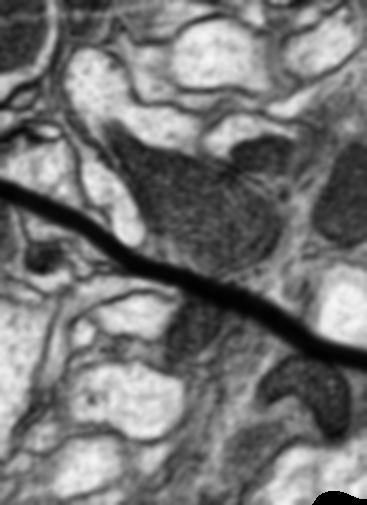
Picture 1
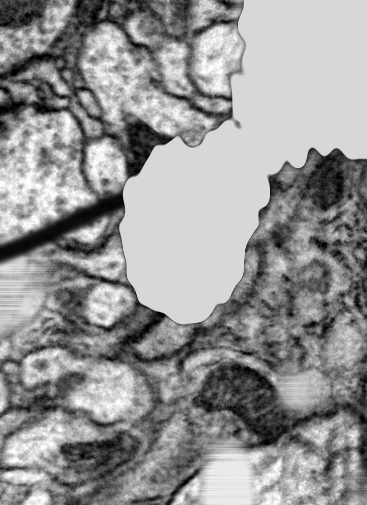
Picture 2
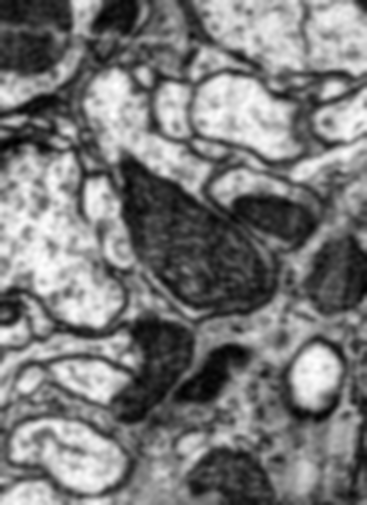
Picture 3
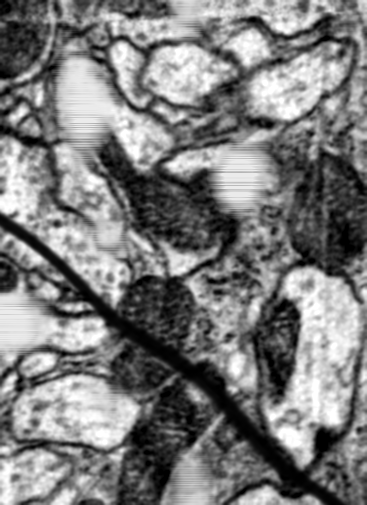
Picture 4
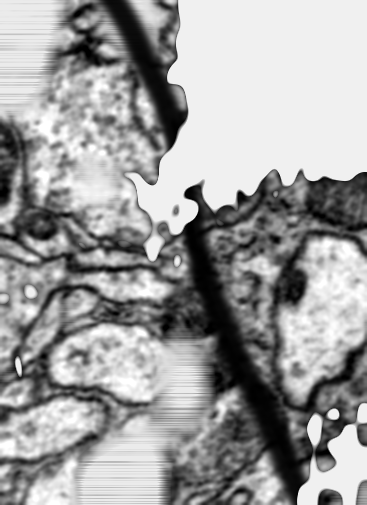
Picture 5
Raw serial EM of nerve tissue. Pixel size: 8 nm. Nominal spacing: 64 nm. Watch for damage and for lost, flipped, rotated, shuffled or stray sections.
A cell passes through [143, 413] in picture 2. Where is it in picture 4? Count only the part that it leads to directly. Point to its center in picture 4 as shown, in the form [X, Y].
[78, 407]

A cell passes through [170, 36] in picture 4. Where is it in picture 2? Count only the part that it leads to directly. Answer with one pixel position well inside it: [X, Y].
[205, 11]

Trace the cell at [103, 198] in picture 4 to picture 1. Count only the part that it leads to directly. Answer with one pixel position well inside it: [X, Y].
[105, 188]

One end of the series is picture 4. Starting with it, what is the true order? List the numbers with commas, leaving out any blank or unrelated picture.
4, 5, 1, 3, 2

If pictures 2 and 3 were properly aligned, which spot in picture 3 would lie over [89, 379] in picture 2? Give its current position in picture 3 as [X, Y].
[82, 453]

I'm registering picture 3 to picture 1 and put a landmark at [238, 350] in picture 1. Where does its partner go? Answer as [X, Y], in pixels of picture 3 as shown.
[169, 441]

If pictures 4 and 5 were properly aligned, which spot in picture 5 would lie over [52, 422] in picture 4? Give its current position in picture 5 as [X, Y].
[81, 371]

